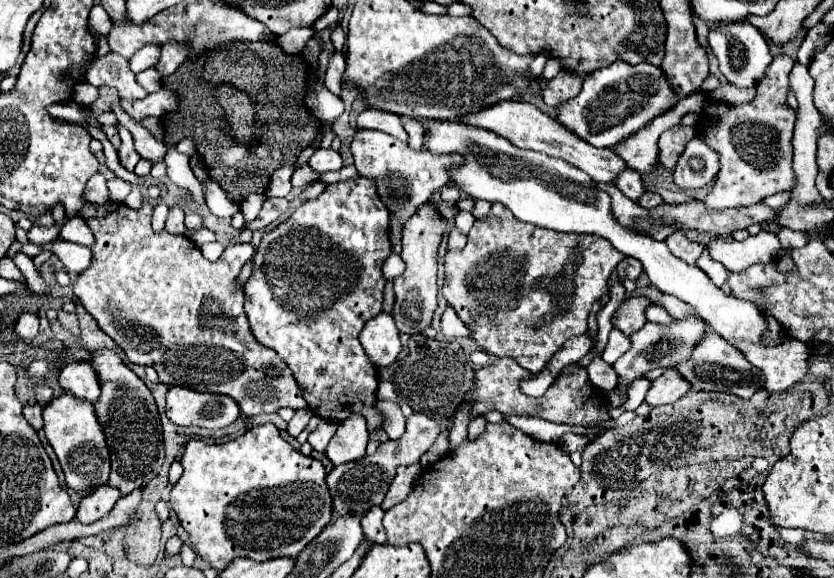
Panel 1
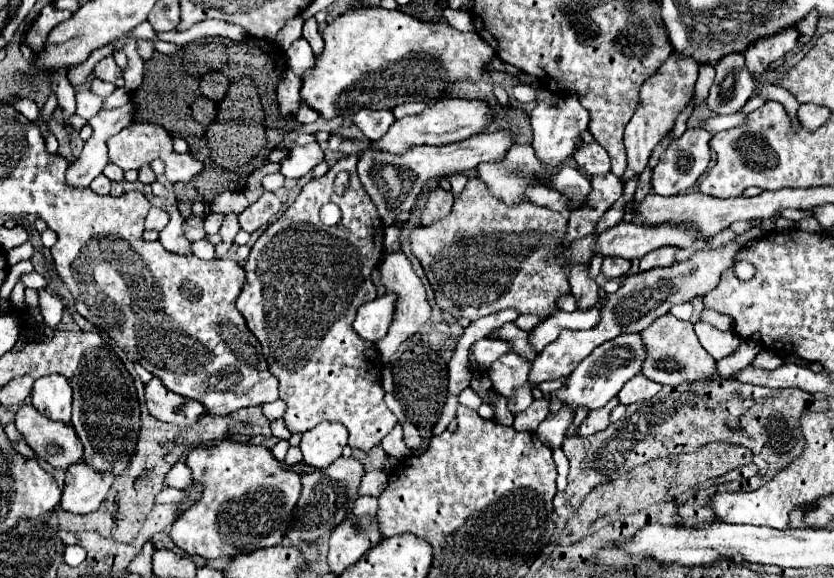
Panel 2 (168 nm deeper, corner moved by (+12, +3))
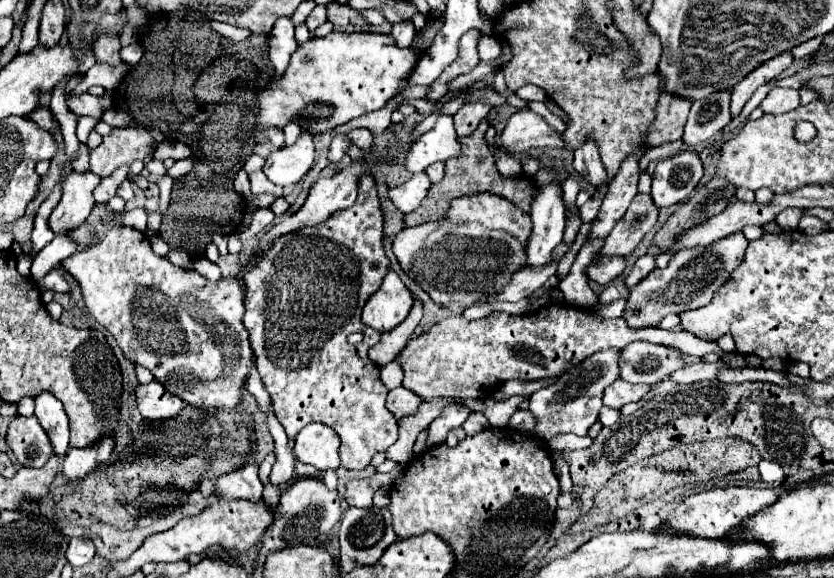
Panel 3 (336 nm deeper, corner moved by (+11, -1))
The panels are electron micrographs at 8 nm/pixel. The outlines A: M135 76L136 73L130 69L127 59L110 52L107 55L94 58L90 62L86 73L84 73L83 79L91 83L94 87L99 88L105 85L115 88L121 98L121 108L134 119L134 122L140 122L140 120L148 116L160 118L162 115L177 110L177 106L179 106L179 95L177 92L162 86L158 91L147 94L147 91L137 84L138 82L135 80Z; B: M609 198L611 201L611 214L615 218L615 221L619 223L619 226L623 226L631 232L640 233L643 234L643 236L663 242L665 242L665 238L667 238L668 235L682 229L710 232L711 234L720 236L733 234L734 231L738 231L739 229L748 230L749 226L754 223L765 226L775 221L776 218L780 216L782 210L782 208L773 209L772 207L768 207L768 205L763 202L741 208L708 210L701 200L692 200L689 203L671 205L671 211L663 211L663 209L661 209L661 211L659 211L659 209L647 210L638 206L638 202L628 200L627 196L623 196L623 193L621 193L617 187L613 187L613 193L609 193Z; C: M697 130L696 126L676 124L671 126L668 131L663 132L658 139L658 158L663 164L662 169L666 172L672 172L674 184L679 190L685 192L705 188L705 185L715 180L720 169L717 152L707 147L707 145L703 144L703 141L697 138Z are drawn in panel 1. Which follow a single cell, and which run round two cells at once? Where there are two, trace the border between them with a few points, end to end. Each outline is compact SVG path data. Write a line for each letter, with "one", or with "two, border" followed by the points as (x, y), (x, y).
A: two, border (148, 94), (136, 100), (121, 100)
B: one
C: two, border (696, 136), (684, 147), (676, 160), (672, 172)

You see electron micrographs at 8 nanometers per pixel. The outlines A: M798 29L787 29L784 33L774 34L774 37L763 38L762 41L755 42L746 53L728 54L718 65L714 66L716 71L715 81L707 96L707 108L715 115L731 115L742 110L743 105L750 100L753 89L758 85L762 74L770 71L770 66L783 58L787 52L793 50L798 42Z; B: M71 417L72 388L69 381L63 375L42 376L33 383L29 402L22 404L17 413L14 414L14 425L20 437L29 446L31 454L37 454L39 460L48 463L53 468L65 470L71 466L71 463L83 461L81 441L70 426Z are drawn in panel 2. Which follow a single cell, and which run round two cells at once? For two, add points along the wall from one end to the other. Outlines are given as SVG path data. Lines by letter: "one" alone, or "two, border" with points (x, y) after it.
A: two, border (744, 53), (746, 69), (758, 80)
B: two, border (28, 402), (44, 416), (54, 421), (69, 423)

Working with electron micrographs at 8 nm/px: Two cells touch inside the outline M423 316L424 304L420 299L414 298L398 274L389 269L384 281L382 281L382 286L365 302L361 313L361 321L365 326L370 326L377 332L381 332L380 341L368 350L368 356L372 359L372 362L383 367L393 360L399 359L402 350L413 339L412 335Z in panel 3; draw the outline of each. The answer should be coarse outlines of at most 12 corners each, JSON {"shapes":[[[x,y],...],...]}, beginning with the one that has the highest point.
{"shapes":[[[389,269],[365,302],[361,321],[388,332],[404,321],[414,300]],[[415,298],[401,324],[381,333],[368,356],[383,367],[408,345],[424,316]]]}

